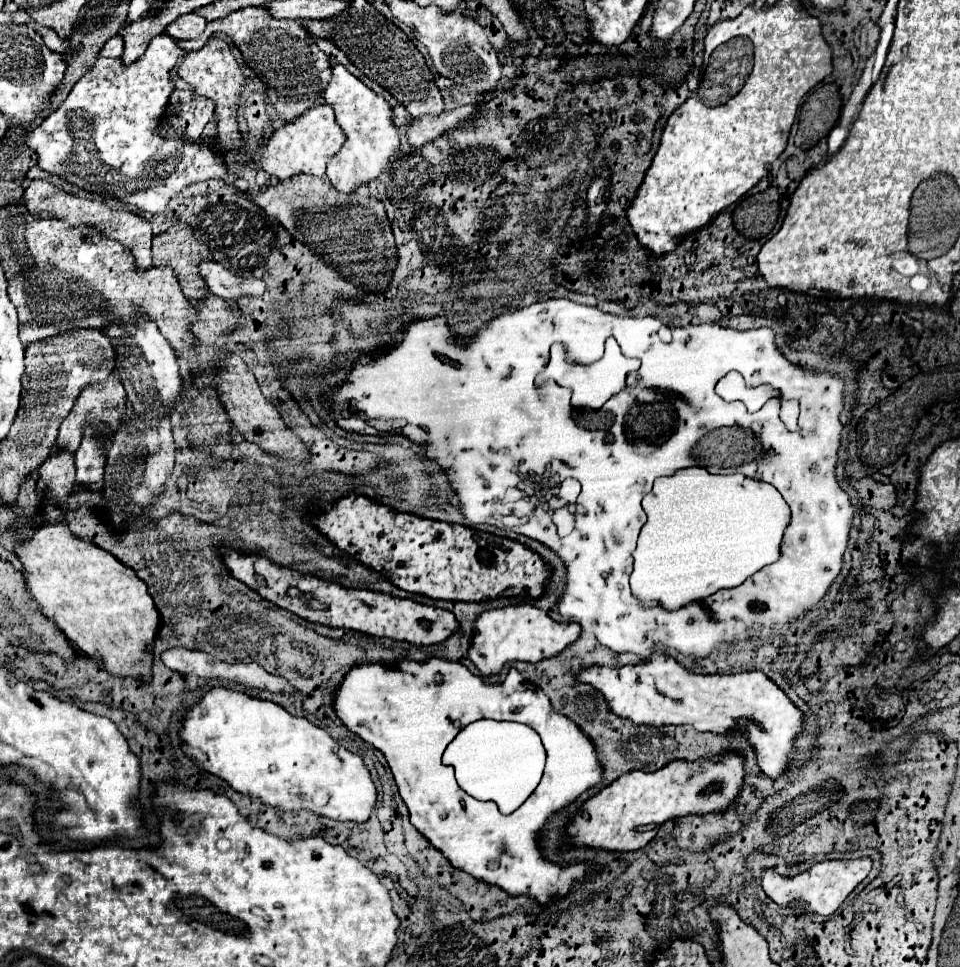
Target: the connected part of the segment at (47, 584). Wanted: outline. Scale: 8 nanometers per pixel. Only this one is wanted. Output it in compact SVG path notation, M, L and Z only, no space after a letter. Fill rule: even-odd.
M64 519L44 523L30 539L18 537L14 551L26 573L26 587L38 609L60 627L66 639L88 657L96 657L112 675L150 681L152 641L160 615L146 591L146 583L112 553L76 537Z

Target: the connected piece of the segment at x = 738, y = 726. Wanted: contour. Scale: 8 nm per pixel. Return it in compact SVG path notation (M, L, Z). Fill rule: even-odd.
M662 651L652 653L646 661L640 661L636 665L624 665L624 667L588 667L576 675L576 681L592 685L598 689L608 707L622 717L628 717L634 723L644 725L692 725L696 731L710 731L716 735L746 735L750 745L756 751L756 763L762 773L766 773L772 779L778 779L786 771L786 755L792 749L794 737L802 731L802 711L794 707L794 703L786 697L786 693L770 681L760 671L750 673L736 673L736 675L698 675L684 665L680 665L672 655L666 655Z

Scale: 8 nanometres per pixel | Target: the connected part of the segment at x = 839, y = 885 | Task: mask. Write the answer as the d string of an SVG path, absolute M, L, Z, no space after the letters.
M864 857L854 861L822 861L822 863L816 863L810 871L796 877L782 877L768 869L762 875L762 889L774 903L782 907L788 907L792 903L806 903L804 907L812 913L832 915L846 901L846 897L866 879L866 875L870 873L870 867L872 867L872 861Z

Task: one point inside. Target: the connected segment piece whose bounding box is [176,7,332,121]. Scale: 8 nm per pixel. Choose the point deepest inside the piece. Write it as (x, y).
(289, 63)

